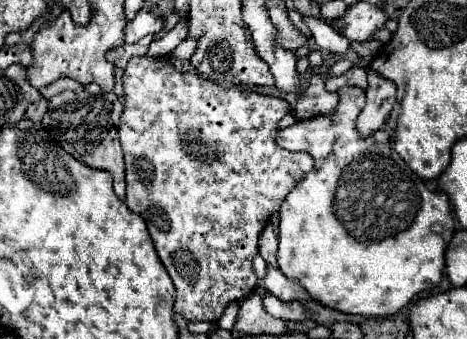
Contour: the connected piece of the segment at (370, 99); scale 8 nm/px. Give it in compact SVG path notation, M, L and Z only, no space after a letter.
M368 69L366 105L356 119L358 135L368 137L368 135L380 131L394 107L394 101L396 101L394 83L390 83L388 79L382 79L380 75L374 75L374 71Z

